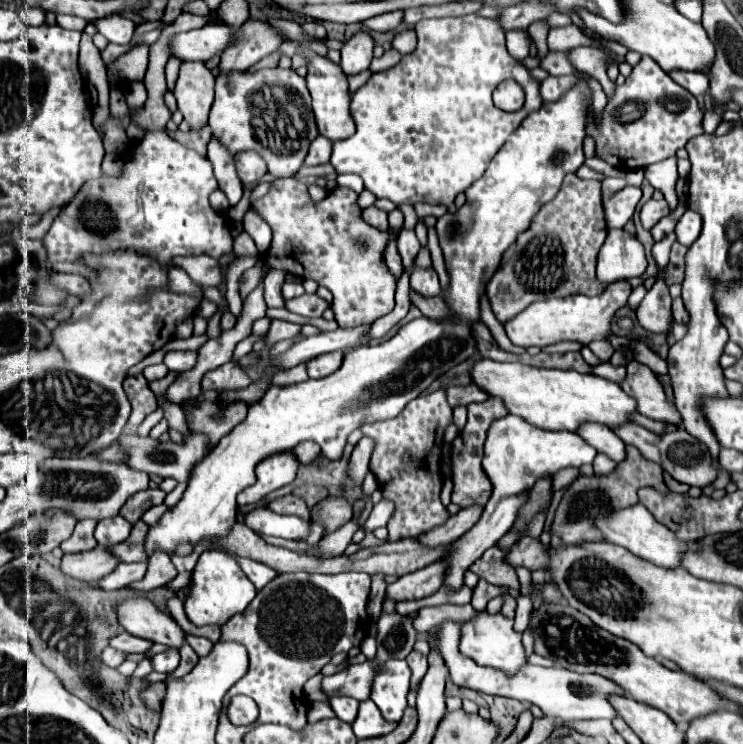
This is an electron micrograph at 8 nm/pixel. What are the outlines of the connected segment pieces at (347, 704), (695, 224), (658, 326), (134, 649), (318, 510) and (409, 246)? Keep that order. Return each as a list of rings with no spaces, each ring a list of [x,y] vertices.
[[[338,696],[338,698],[332,698],[332,708],[342,722],[352,724],[356,720],[356,714],[358,714],[358,700]]]
[[[688,208],[682,214],[682,218],[678,220],[678,224],[676,224],[678,242],[684,244],[684,246],[692,246],[692,242],[700,236],[700,230],[702,230],[702,218],[700,218],[700,214],[696,214],[696,212],[692,212]]]
[[[664,276],[656,280],[652,290],[642,300],[636,310],[638,324],[648,334],[668,334],[672,328],[672,298],[668,294],[668,286],[664,284]]]
[[[122,632],[122,634],[118,634],[116,638],[110,640],[110,646],[114,646],[116,650],[122,650],[122,652],[128,652],[128,654],[142,654],[142,652],[150,650],[152,644],[154,642],[148,642],[144,638],[136,638],[128,632]]]
[[[328,496],[312,508],[312,518],[322,520],[326,524],[326,534],[340,528],[344,522],[352,520],[352,506],[344,498]]]
[[[402,228],[396,246],[398,246],[400,258],[402,258],[402,266],[404,266],[404,270],[406,270],[406,268],[414,262],[414,258],[418,256],[418,252],[420,252],[420,242],[418,242],[414,230],[406,230],[406,228]]]

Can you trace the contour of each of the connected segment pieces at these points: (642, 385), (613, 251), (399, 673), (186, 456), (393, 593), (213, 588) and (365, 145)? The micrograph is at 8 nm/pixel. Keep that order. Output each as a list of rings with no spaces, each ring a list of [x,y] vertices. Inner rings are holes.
[[[632,360],[628,366],[626,366],[626,378],[620,382],[620,388],[636,398],[636,410],[652,420],[660,420],[660,422],[670,422],[670,424],[680,424],[682,418],[676,410],[674,404],[670,404],[666,400],[666,394],[662,390],[662,384],[658,382],[656,374]]]
[[[608,230],[608,238],[598,254],[598,278],[606,284],[642,276],[646,272],[646,254],[642,242],[626,232]]]
[[[388,660],[376,666],[370,698],[386,720],[398,722],[406,710],[406,694],[410,688],[410,670],[406,660]]]
[[[192,432],[188,438],[184,438],[184,444],[176,444],[172,440],[168,442],[158,442],[148,438],[140,438],[140,436],[128,436],[122,434],[116,444],[120,444],[122,448],[126,448],[126,466],[130,466],[132,470],[140,470],[146,474],[156,474],[156,476],[164,476],[164,478],[174,478],[178,482],[186,482],[188,480],[188,472],[194,468],[194,464],[198,464],[208,450],[208,438],[200,432]]]
[[[434,562],[432,566],[404,574],[386,588],[386,596],[394,598],[396,602],[420,600],[420,598],[432,596],[442,586],[444,570],[446,570],[444,562]]]
[[[224,550],[202,552],[202,556],[200,556],[196,568],[194,568],[190,588],[192,588],[192,594],[186,600],[184,610],[196,626],[224,624],[234,614],[242,612],[256,596],[254,584],[248,580],[248,576],[244,576],[236,558],[232,558],[230,554],[224,554]]]
[[[478,14],[462,18],[434,18],[416,24],[418,48],[402,60],[370,76],[370,80],[354,94],[352,118],[356,132],[334,144],[330,164],[338,174],[358,174],[364,180],[364,188],[374,192],[376,198],[388,198],[396,206],[426,202],[432,206],[446,206],[448,214],[456,212],[454,198],[466,192],[488,168],[494,154],[504,140],[520,126],[520,122],[544,104],[540,98],[540,82],[530,76],[530,70],[512,58],[506,50],[504,28],[490,18]],[[506,78],[516,80],[524,92],[526,102],[518,112],[504,112],[494,106],[492,90]]]

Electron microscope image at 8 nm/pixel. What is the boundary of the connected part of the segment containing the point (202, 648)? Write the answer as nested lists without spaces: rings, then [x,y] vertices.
[[[186,634],[186,642],[196,650],[198,656],[206,656],[206,654],[210,654],[210,650],[212,650],[212,646],[214,646],[208,638],[192,636],[192,634]]]

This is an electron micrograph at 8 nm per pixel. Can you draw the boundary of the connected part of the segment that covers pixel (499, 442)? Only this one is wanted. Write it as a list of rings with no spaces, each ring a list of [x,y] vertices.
[[[512,414],[492,422],[486,434],[482,468],[488,474],[490,482],[494,484],[494,492],[476,526],[472,526],[468,534],[452,542],[448,554],[442,558],[444,562],[448,562],[448,578],[444,578],[444,586],[448,586],[452,592],[458,592],[464,586],[464,572],[510,530],[520,506],[526,502],[528,492],[532,490],[538,478],[546,474],[554,476],[560,468],[566,466],[580,468],[582,464],[592,464],[594,456],[596,450],[574,432],[542,430],[528,424],[524,418]]]

